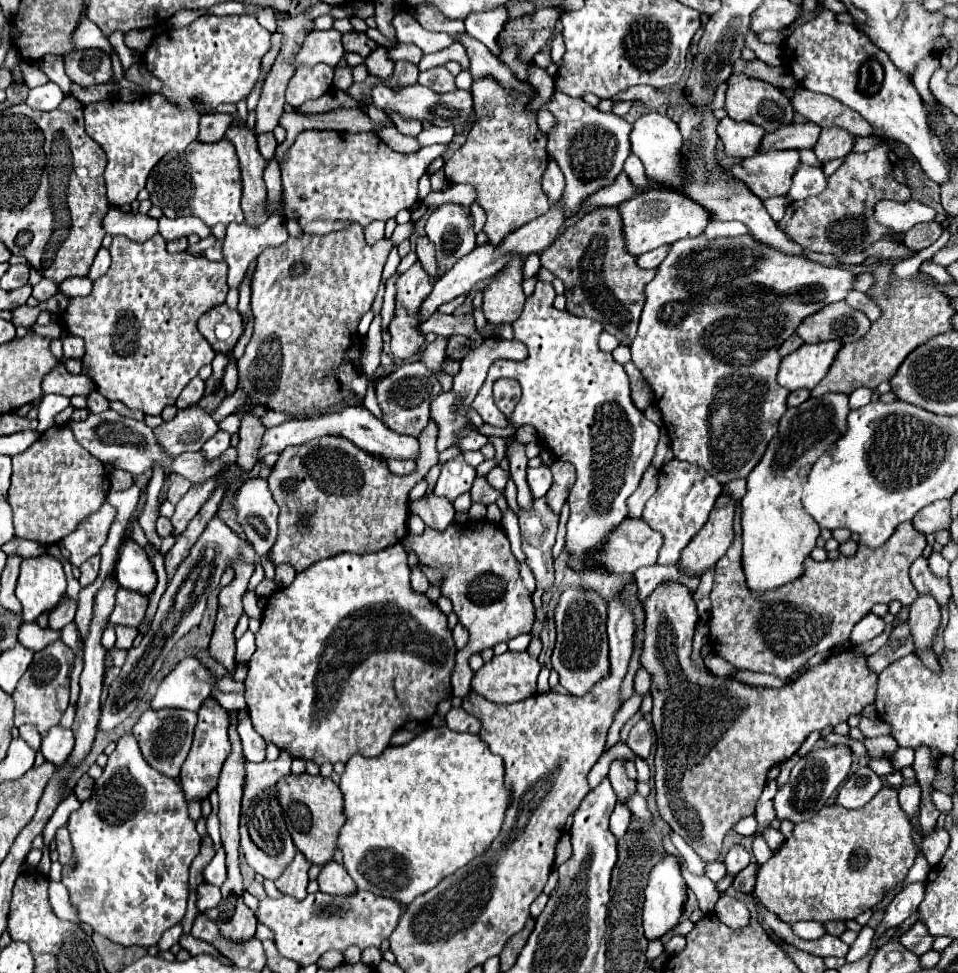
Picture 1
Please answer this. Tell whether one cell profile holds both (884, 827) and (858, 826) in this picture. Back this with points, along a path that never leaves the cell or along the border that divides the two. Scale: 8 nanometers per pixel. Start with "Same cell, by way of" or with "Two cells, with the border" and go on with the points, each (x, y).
Same cell, by way of (869, 828)

